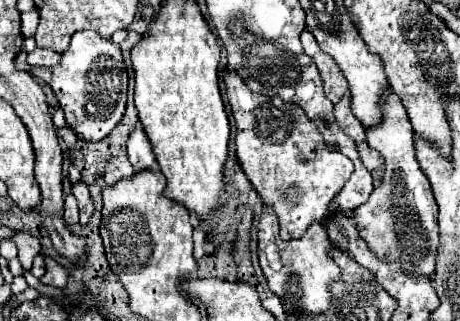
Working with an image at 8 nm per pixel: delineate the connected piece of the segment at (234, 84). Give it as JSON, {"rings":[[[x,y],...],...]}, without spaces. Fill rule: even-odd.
{"rings":[[[225,73],[225,91],[227,91],[227,99],[229,99],[229,105],[231,105],[231,111],[235,117],[235,125],[237,125],[237,137],[235,137],[237,159],[239,159],[245,175],[249,177],[251,185],[263,199],[263,203],[271,205],[273,211],[277,213],[279,225],[281,225],[281,239],[285,239],[285,241],[299,239],[311,223],[325,221],[331,199],[335,197],[335,193],[339,193],[339,189],[345,185],[347,177],[351,177],[351,173],[353,173],[353,163],[343,153],[335,153],[335,151],[327,149],[321,133],[307,119],[307,115],[303,113],[301,107],[297,107],[293,103],[285,103],[279,97],[265,97],[261,93],[253,93],[251,89],[247,89],[243,79],[233,73]],[[289,185],[301,187],[303,199],[299,205],[283,201],[281,195]]]}

